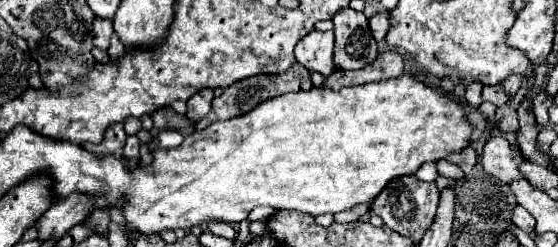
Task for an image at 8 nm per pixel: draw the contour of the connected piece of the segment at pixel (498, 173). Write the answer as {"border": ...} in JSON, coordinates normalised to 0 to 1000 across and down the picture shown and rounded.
{"border":[[[880,555],[862,628],[866,692],[901,741],[912,741],[919,725],[934,725],[934,692],[927,668],[937,652],[937,628],[930,611],[916,611],[912,571],[905,555]]]}

